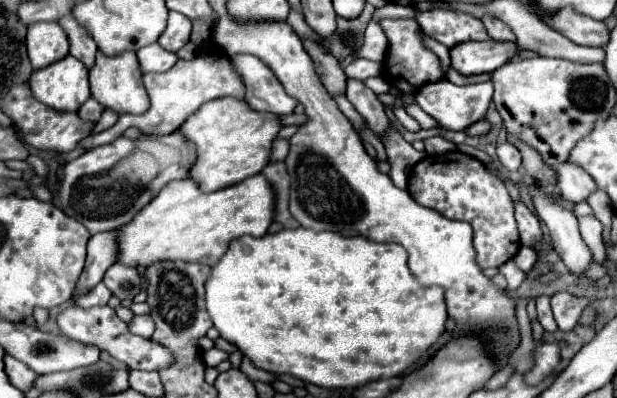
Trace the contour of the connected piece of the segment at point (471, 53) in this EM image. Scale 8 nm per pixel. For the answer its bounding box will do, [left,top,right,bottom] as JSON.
[452,41,518,75]

